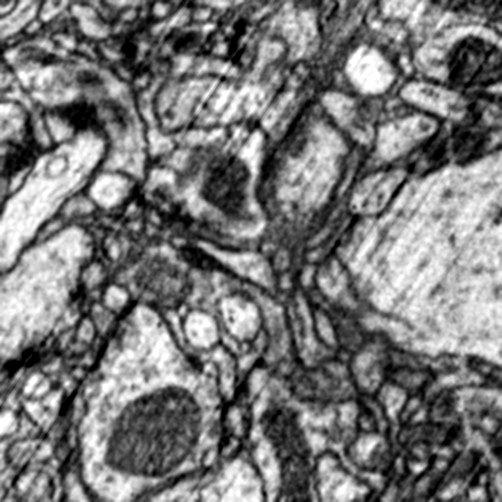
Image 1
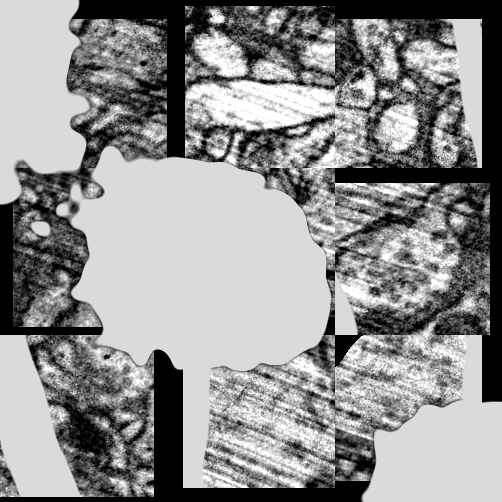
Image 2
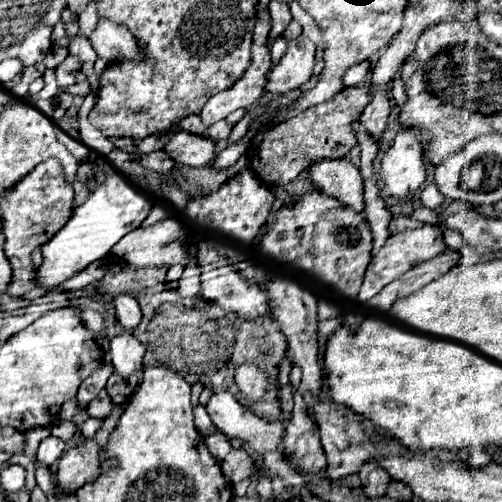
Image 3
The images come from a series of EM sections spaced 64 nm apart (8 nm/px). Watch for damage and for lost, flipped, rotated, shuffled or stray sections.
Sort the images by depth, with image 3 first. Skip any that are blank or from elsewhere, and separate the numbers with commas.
3, 2, 1

